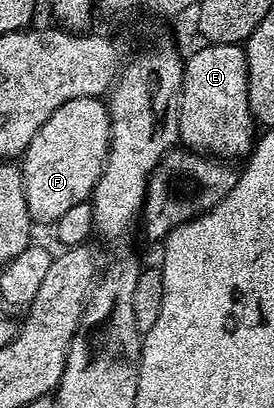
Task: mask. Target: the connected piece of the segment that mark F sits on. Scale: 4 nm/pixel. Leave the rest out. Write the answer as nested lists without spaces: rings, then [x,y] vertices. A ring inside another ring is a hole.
[[[78,98],[77,100],[69,100],[65,104],[61,104],[61,108],[57,108],[57,112],[53,112],[53,116],[49,116],[49,120],[45,120],[45,124],[41,124],[41,128],[37,128],[37,136],[33,136],[33,140],[29,140],[27,151],[21,155],[21,169],[23,171],[23,183],[25,184],[25,202],[29,204],[29,216],[32,223],[47,222],[53,224],[57,220],[61,220],[61,215],[68,208],[74,208],[76,204],[88,201],[91,193],[95,191],[97,180],[101,176],[101,172],[107,163],[107,153],[111,147],[111,112],[106,101],[98,98]]]

